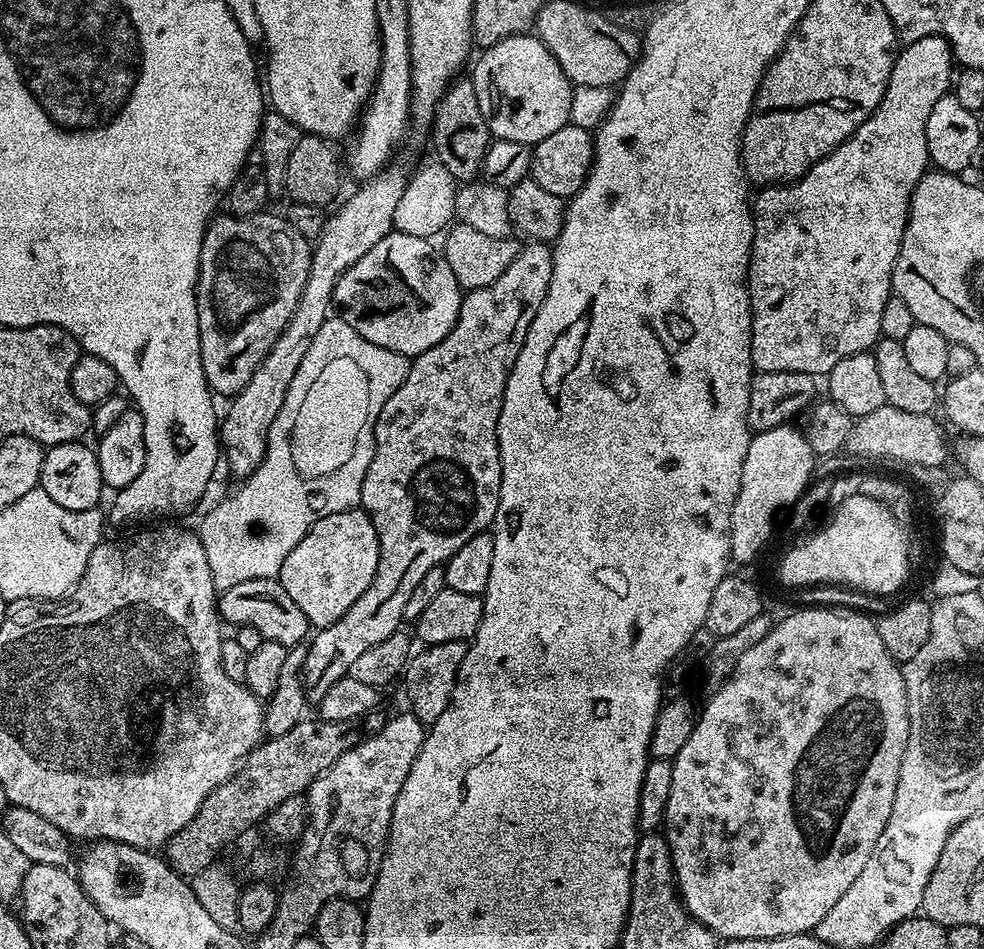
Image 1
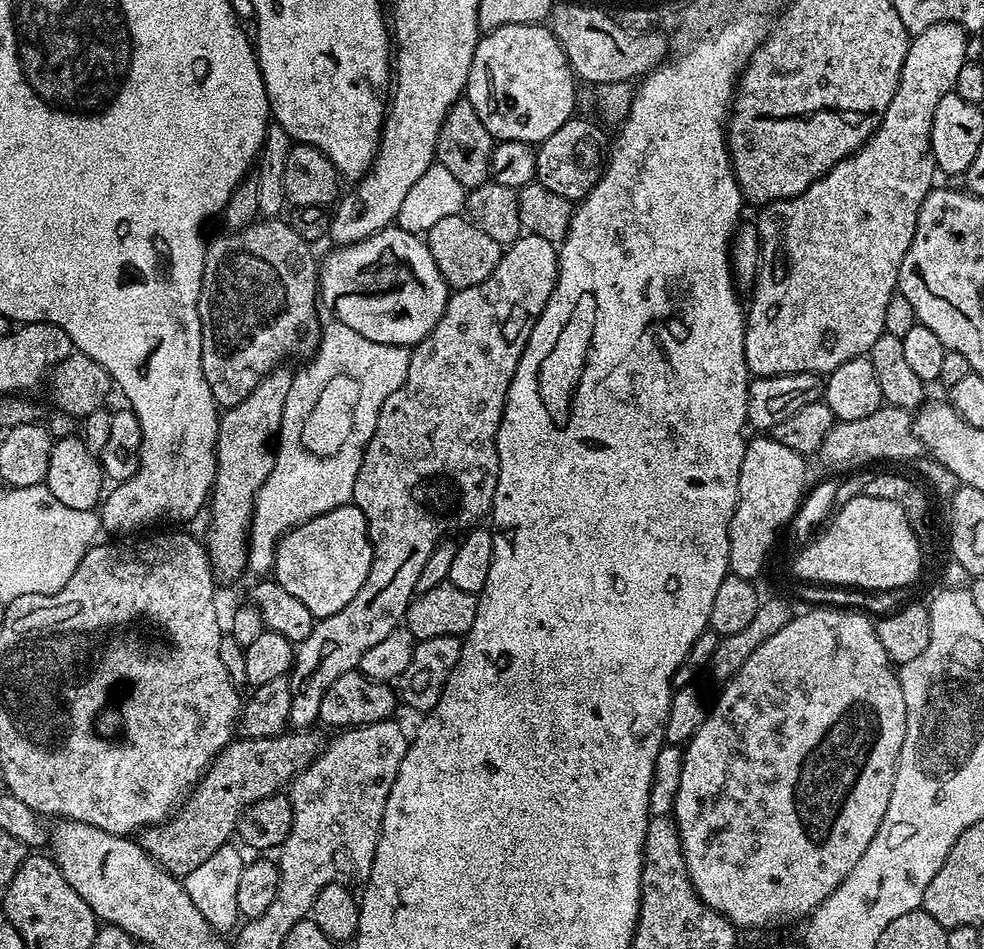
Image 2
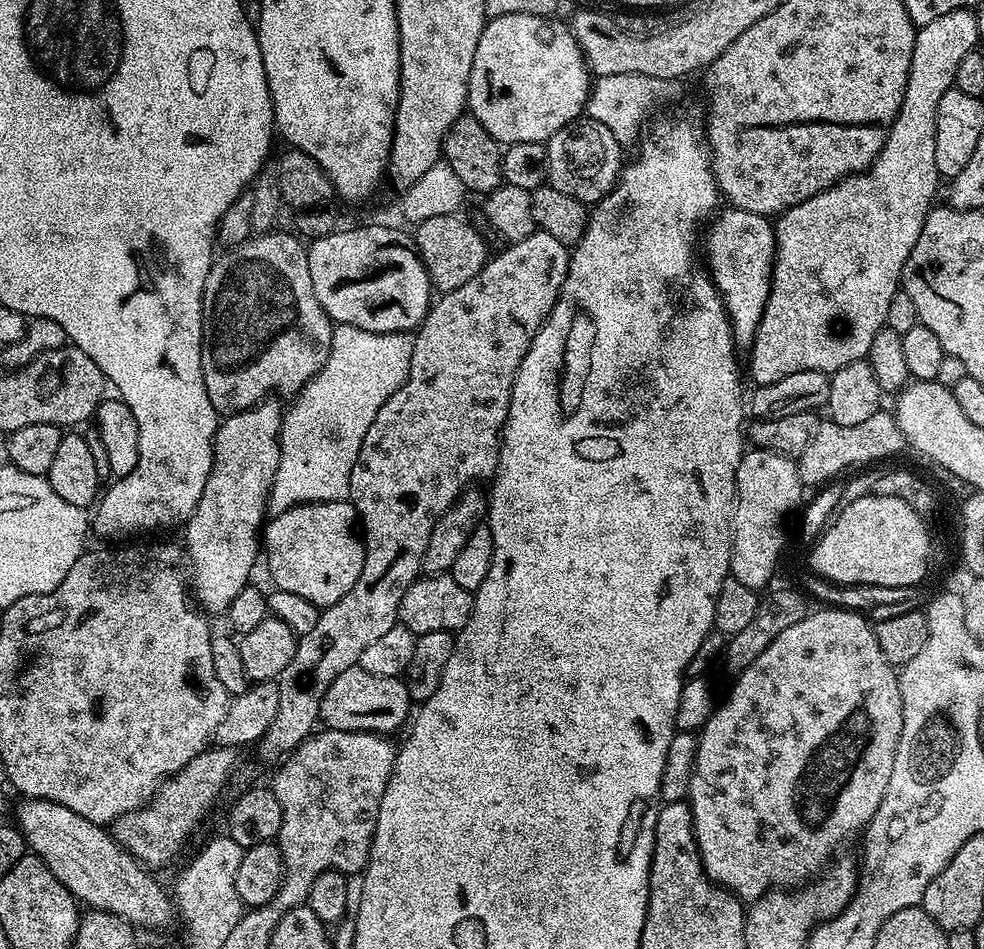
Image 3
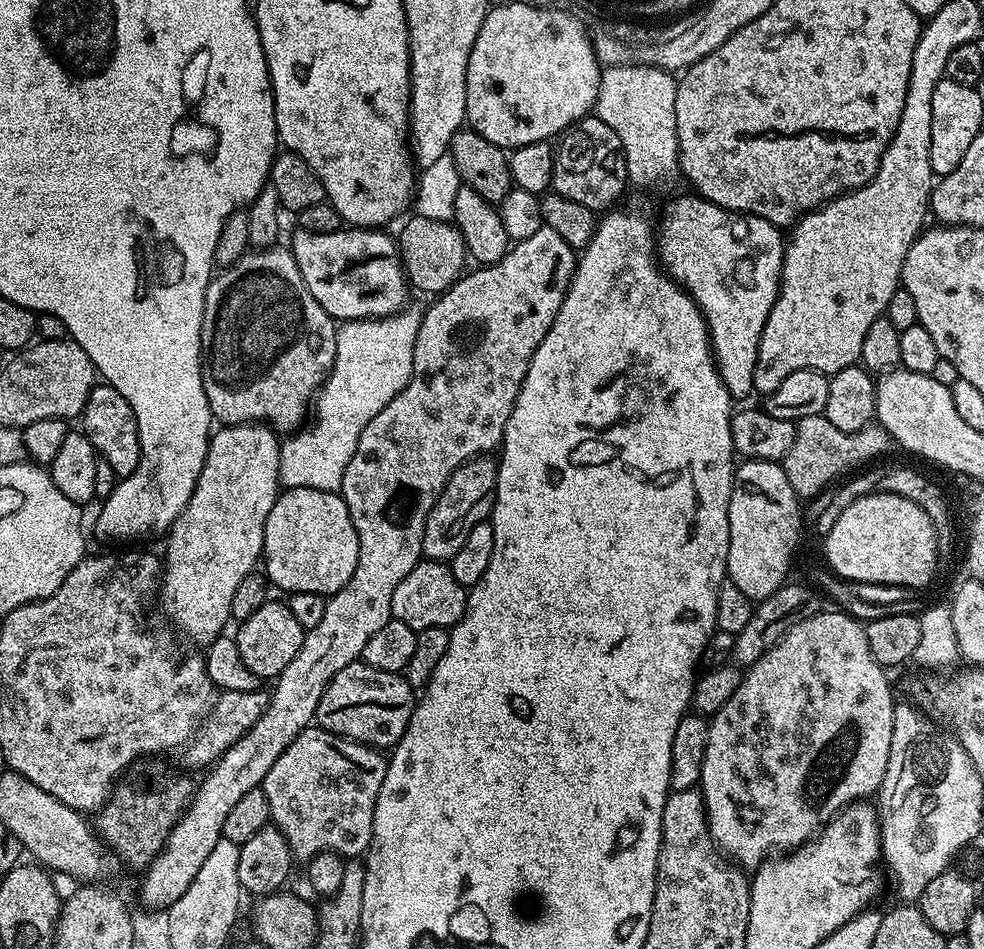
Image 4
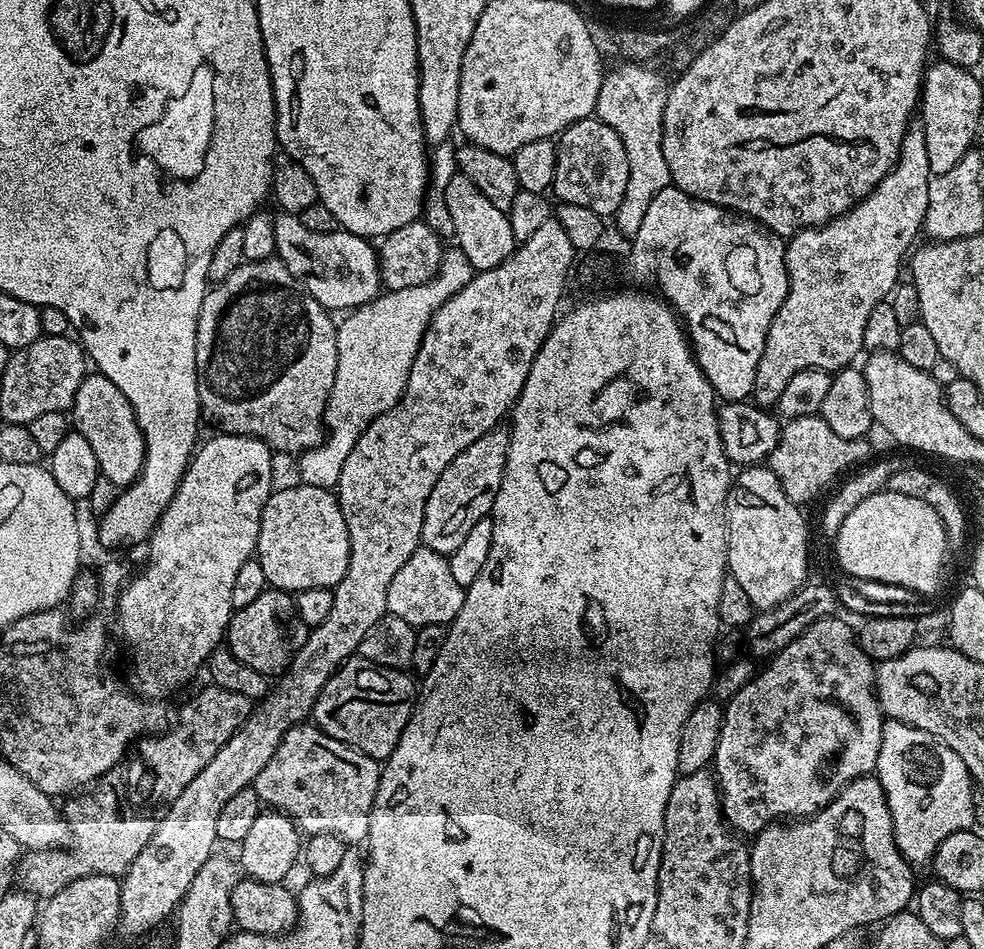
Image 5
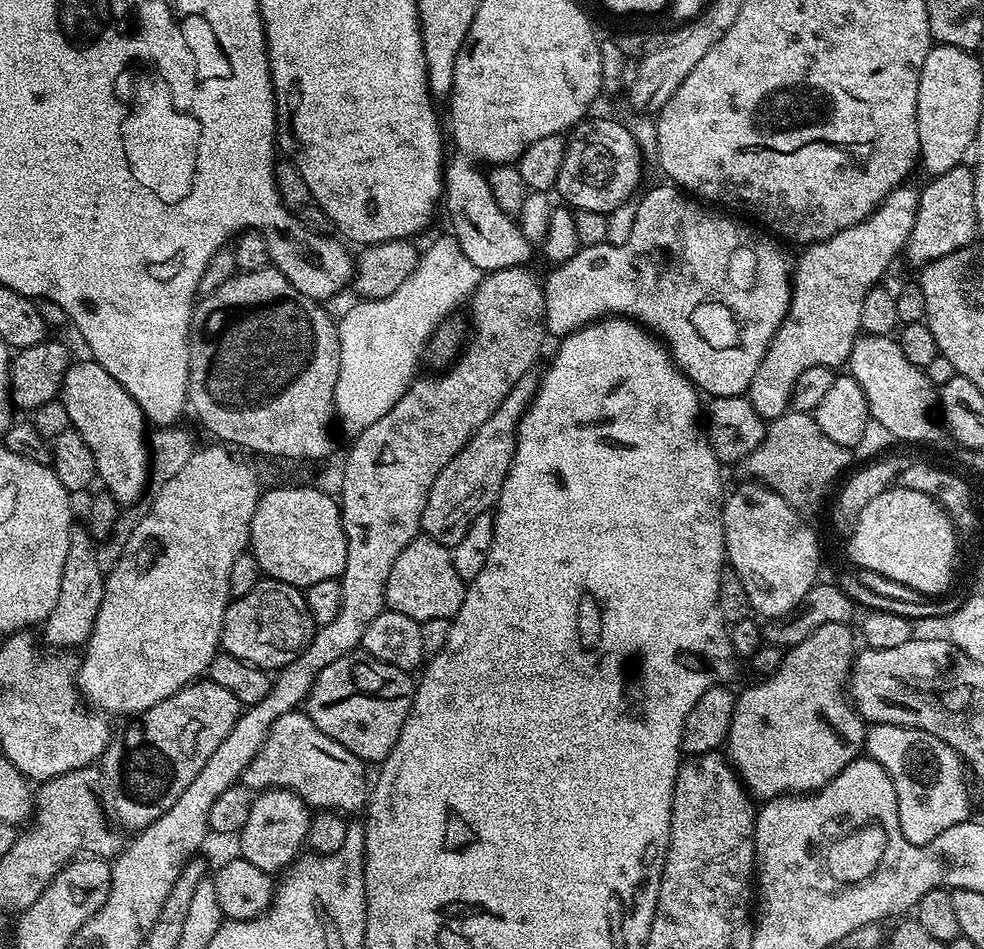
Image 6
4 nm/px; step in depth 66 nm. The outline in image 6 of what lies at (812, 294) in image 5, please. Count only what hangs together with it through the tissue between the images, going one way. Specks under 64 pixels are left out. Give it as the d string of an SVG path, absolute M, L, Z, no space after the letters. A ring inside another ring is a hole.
M901 186L895 188L888 197L872 211L860 224L850 226L830 238L817 244L809 244L803 249L800 261L795 261L792 277L792 301L788 307L782 326L774 334L762 362L758 362L758 370L754 370L754 378L747 390L748 401L754 406L766 422L777 420L790 408L790 394L794 390L794 382L798 382L798 374L802 370L810 370L810 366L827 364L829 366L847 365L848 355L854 346L856 337L861 335L860 319L862 318L862 302L870 288L877 287L884 276L884 271L892 264L892 259L903 253L908 243L908 235L914 226L916 207L920 201L920 193L914 187Z

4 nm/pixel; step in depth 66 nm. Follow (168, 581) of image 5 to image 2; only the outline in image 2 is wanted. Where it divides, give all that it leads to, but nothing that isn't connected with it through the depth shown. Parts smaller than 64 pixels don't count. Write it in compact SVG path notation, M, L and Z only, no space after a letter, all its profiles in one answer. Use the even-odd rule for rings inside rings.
M281 366L267 372L260 379L258 386L242 402L238 402L232 408L223 409L220 416L220 425L216 435L216 481L212 484L210 493L210 512L212 517L208 520L208 540L206 547L208 559L212 563L212 571L217 577L225 576L232 580L240 576L248 568L248 533L252 527L252 511L258 490L262 490L262 482L270 478L270 470L274 466L274 438L280 435L280 423L282 422L282 410L286 402L286 394L290 394L293 369Z

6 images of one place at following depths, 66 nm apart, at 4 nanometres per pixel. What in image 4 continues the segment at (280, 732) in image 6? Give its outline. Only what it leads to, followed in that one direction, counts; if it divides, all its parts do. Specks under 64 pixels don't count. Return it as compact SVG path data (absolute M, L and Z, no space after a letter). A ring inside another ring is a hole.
M319 726L305 728L270 766L263 782L271 823L286 838L297 861L313 860L320 852L360 858L372 840L374 810L388 762L383 751L335 736Z

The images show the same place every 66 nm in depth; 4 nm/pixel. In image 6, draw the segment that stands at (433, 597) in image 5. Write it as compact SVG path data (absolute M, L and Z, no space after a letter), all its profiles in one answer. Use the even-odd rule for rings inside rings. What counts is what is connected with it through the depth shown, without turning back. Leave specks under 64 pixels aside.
M421 534L413 538L410 546L406 546L406 550L402 550L402 554L398 554L394 567L390 569L390 578L386 578L384 602L391 611L406 614L406 618L420 621L422 650L425 657L431 658L444 649L446 638L450 638L451 619L462 606L465 587L466 581L458 578L458 570L454 570L451 551L444 544L434 542L428 536Z

